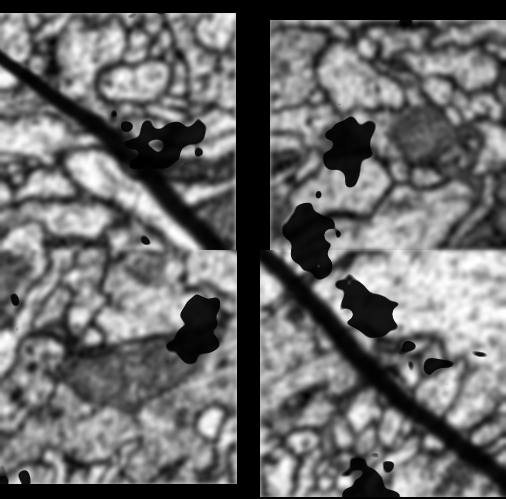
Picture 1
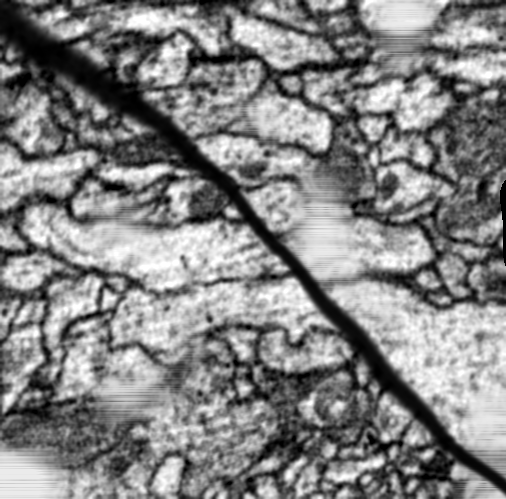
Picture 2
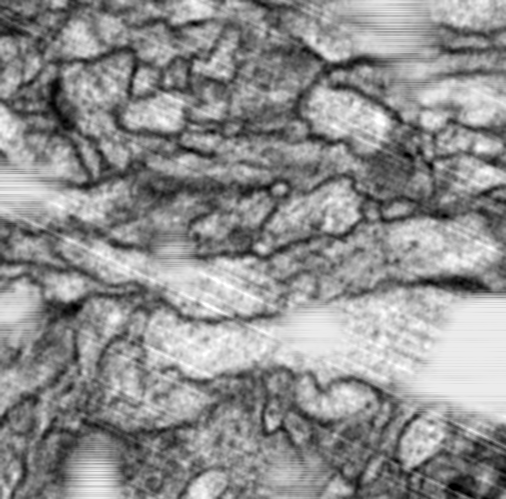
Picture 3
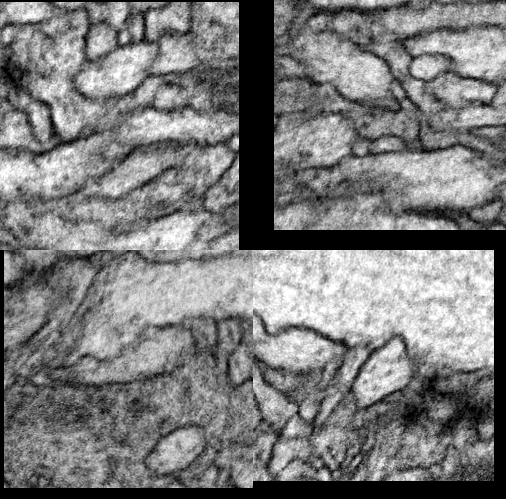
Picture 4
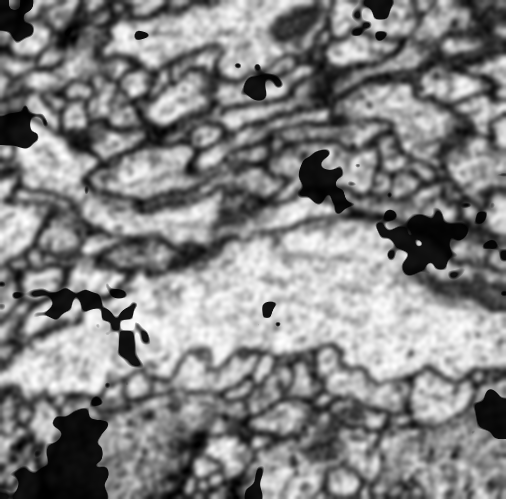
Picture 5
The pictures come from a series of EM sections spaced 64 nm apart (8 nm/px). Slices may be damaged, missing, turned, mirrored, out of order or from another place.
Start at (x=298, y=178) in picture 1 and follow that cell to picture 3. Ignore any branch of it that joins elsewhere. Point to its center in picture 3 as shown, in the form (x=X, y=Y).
(x=278, y=192)

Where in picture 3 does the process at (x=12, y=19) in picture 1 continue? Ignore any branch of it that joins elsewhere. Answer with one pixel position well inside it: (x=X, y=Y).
(x=4, y=50)

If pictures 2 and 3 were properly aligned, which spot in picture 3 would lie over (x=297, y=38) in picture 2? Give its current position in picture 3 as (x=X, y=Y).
(x=350, y=29)

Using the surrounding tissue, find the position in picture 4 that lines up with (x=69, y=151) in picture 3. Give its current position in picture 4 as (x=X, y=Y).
(x=19, y=118)

